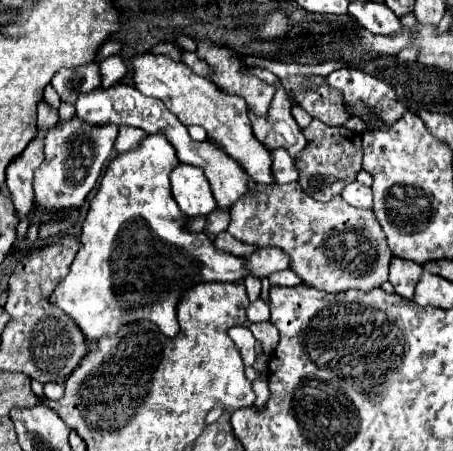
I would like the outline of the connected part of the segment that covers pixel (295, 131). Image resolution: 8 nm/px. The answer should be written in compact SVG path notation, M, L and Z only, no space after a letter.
M248 66L248 72L266 80L268 84L276 84L276 94L274 94L274 100L268 108L268 114L266 116L254 116L250 112L254 136L268 150L284 148L284 150L288 150L288 154L292 158L296 158L304 150L306 138L304 138L300 126L296 124L292 112L290 112L292 100L290 100L286 88L282 86L280 78L276 74L272 74L270 70L264 70L264 68L258 68L258 66Z

